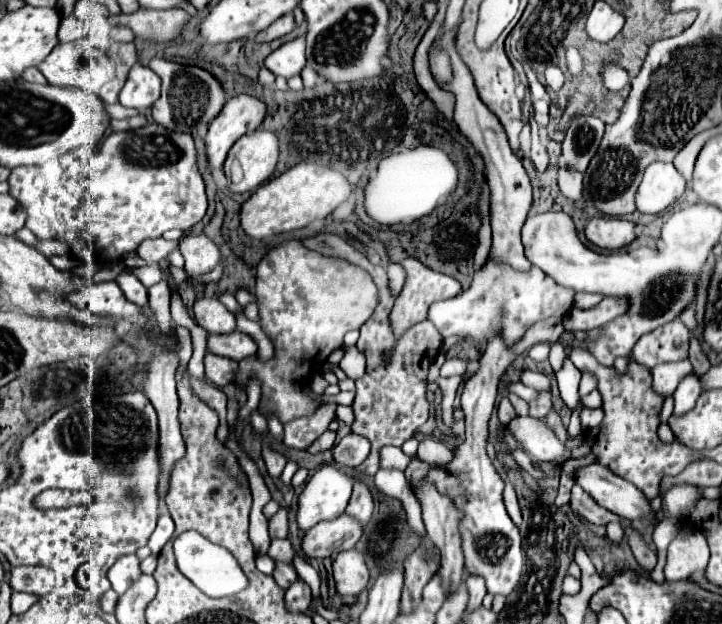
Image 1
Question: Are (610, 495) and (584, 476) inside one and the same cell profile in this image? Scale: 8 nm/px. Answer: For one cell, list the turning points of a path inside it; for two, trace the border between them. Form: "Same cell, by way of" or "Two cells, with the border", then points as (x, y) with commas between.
Same cell, by way of (599, 485)

